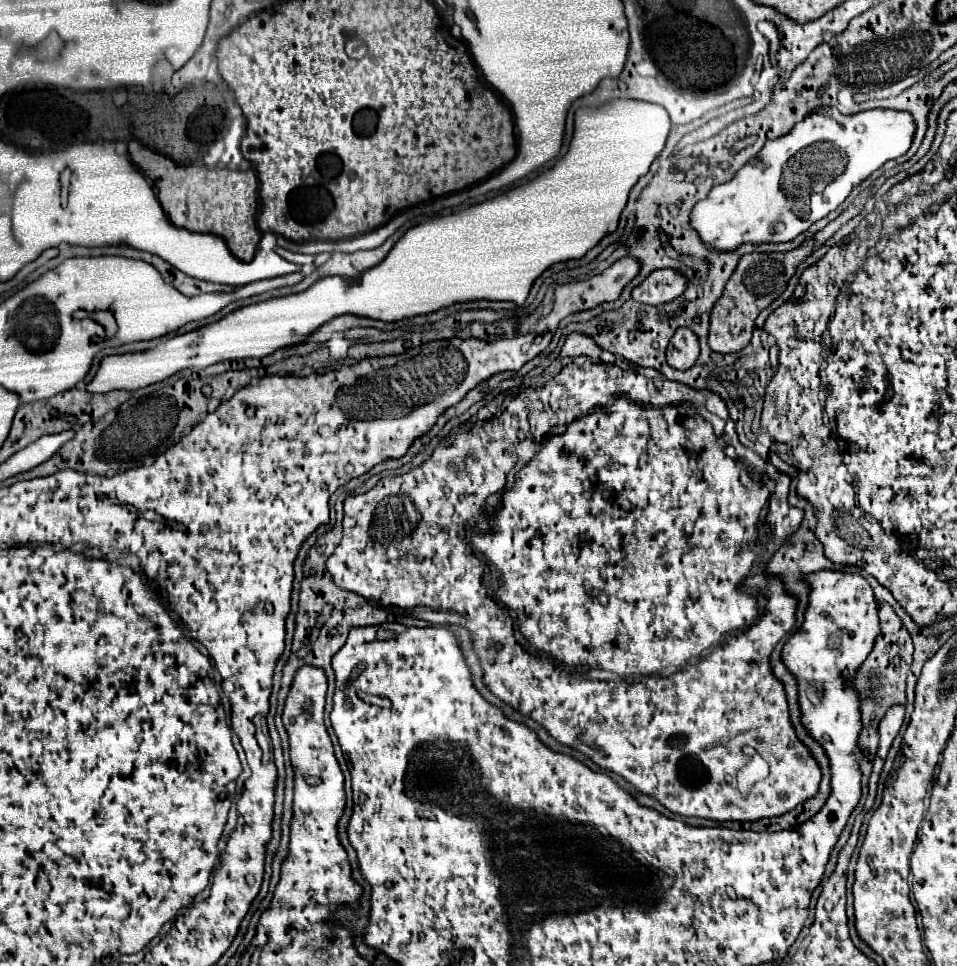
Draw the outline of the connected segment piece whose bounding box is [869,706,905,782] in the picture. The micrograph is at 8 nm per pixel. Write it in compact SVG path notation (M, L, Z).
M891 706L885 714L885 718L879 722L879 750L877 750L877 756L875 756L875 762L873 762L873 770L871 770L871 780L869 782L877 782L879 778L879 772L883 768L883 762L885 762L885 756L891 748L891 742L893 738L897 736L901 724L903 724L903 714L905 714L905 708L903 706Z

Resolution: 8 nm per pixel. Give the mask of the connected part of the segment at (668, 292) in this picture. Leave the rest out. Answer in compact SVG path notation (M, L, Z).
M655 270L633 290L633 300L643 304L663 304L679 298L687 290L687 284L689 280L675 270Z

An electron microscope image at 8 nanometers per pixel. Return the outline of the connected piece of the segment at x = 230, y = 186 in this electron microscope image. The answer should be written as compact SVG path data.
M137 140L129 142L129 158L157 186L157 198L173 226L191 232L215 234L225 240L231 254L241 262L253 260L255 248L261 240L261 232L255 228L259 202L257 178L253 170L231 172L227 168L207 168L201 164L175 166L171 158L141 146Z

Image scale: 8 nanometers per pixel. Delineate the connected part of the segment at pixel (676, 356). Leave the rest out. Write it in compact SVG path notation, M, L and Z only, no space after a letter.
M679 328L667 346L667 362L675 370L689 370L699 356L699 340L689 328Z

